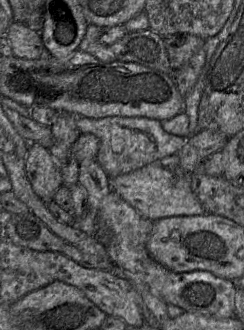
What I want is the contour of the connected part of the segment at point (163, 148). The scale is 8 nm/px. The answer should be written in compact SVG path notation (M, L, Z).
M76 117L75 123L80 133L93 134L98 138L100 146L96 159L111 180L177 154L188 139L166 132L162 121L147 117Z

